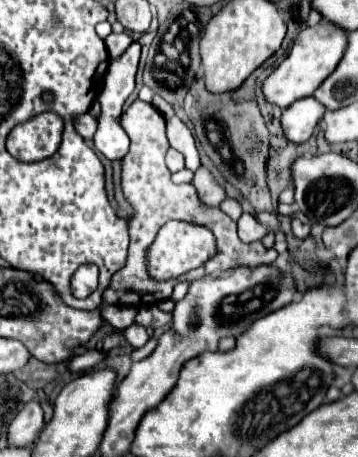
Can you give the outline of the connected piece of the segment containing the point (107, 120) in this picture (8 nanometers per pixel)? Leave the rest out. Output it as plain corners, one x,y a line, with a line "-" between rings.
132,41
132,45
126,49
126,53
114,61
110,61
106,77
104,77
104,87
98,95
98,103
100,103
100,115
98,115
98,131
94,135
94,145
96,149
110,161
114,159
122,159
128,153
128,145
130,139
126,135
126,131
120,125
120,115
122,115
122,105
126,101
126,97
134,91
134,81
136,81
136,71
138,71
138,61
140,61
140,43

